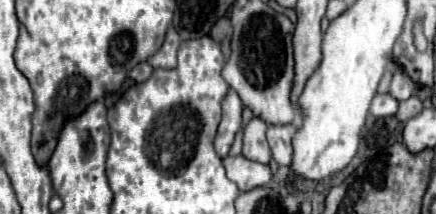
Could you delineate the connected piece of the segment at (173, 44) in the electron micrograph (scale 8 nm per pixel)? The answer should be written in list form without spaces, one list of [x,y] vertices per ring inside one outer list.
[[[169,28],[163,46],[159,48],[159,52],[149,56],[147,62],[153,68],[175,68],[177,66],[177,50],[179,50],[179,46],[181,46],[181,38],[177,36],[177,32],[173,28]]]

